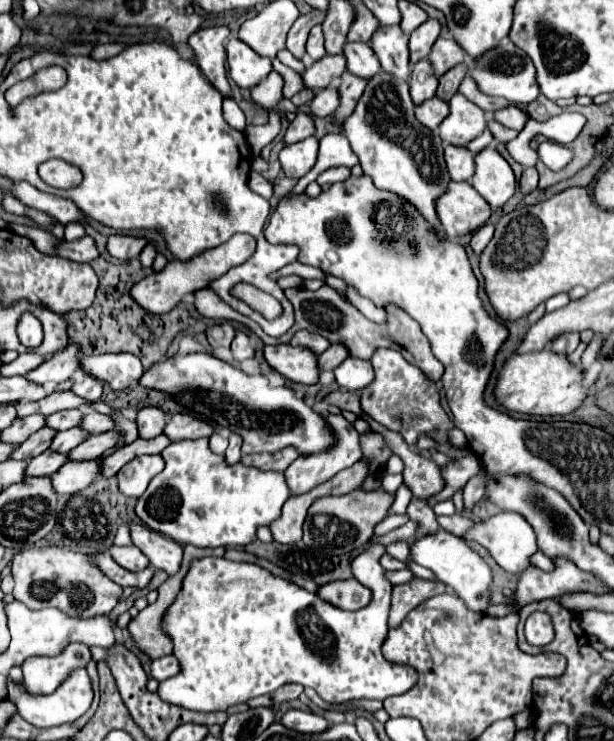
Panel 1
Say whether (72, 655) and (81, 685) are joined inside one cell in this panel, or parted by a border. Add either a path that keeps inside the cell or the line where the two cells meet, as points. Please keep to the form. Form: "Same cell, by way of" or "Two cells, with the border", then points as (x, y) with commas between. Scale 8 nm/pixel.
Two cells, with the border (23, 684), (25, 690), (33, 696), (49, 695), (55, 692), (77, 668), (86, 667)

